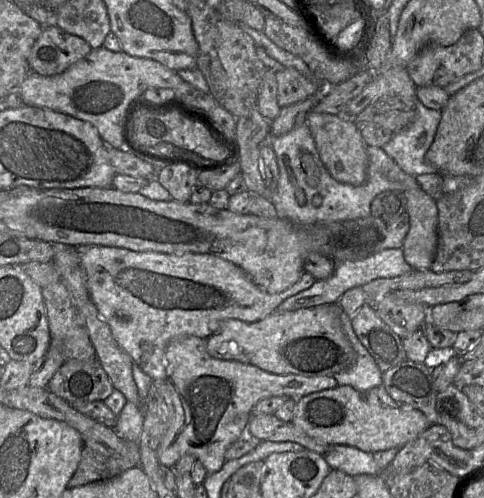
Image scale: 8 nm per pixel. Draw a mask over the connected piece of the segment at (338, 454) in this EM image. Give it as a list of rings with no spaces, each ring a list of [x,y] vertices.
[[[330,446],[323,457],[331,469],[341,470],[353,477],[361,474],[377,475],[380,473],[372,453],[352,446]]]

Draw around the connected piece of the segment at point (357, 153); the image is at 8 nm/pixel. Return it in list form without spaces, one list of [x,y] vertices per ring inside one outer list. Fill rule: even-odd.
[[[310,111],[306,116],[305,124],[309,127],[320,159],[331,176],[344,184],[362,185],[367,176],[367,145],[353,118]]]

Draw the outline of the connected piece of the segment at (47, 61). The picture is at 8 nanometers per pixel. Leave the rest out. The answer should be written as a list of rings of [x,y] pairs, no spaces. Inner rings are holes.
[[[57,25],[44,26],[28,57],[32,72],[54,76],[91,52],[90,45],[81,37],[65,32]]]

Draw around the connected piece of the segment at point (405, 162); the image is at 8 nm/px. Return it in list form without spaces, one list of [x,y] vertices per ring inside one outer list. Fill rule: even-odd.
[[[417,98],[413,122],[393,134],[390,141],[382,147],[383,151],[408,175],[438,173],[425,160],[425,154],[433,143],[440,120],[441,111],[425,107]]]

